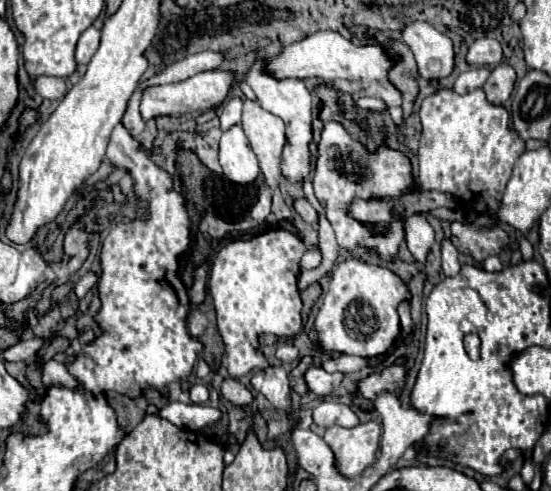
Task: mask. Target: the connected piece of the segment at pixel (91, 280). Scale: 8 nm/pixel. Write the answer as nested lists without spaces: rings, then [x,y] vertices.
[[[92,270],[90,272],[86,272],[80,280],[78,280],[78,284],[76,284],[76,288],[74,288],[74,294],[78,296],[78,298],[82,298],[82,296],[86,296],[86,292],[88,290],[92,290],[96,284],[98,284],[98,274],[94,274]]]

